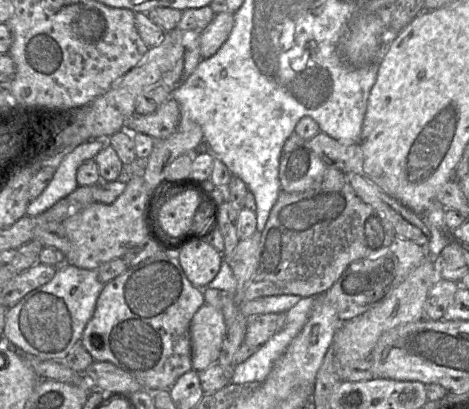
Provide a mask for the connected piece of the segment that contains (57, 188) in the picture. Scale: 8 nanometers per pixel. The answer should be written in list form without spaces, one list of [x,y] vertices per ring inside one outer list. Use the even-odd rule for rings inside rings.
[[[96,138],[78,145],[67,153],[60,160],[51,181],[42,193],[30,201],[25,215],[39,215],[72,193],[78,187],[76,174],[79,166],[86,160],[94,159],[105,146],[110,146],[109,138]]]

